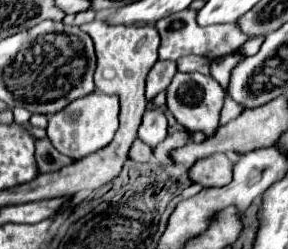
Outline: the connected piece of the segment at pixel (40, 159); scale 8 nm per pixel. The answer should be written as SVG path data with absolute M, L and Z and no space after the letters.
M48 137L44 139L36 139L36 167L38 167L38 173L48 173L48 171L56 171L56 169L62 169L66 165L72 165L74 159L54 151L54 145Z

